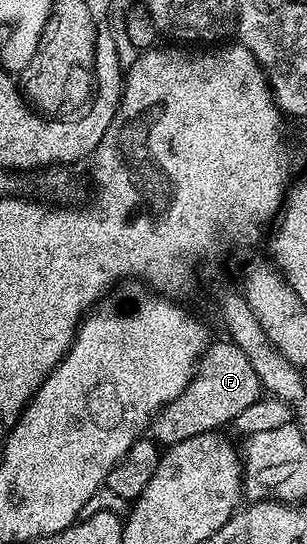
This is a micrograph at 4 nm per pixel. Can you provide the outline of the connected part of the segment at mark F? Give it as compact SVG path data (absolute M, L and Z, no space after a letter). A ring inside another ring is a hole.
M230 340L212 341L204 350L198 366L195 367L195 374L192 376L189 385L170 404L162 406L155 413L149 427L150 437L154 438L160 447L166 448L178 442L189 440L198 434L222 431L224 428L230 427L235 418L241 416L241 412L245 412L245 408L249 408L249 404L256 402L260 396L261 387L257 380L257 372L253 372L253 364L249 364L249 356L245 356L245 352L241 352L241 348L237 348L234 342Z

